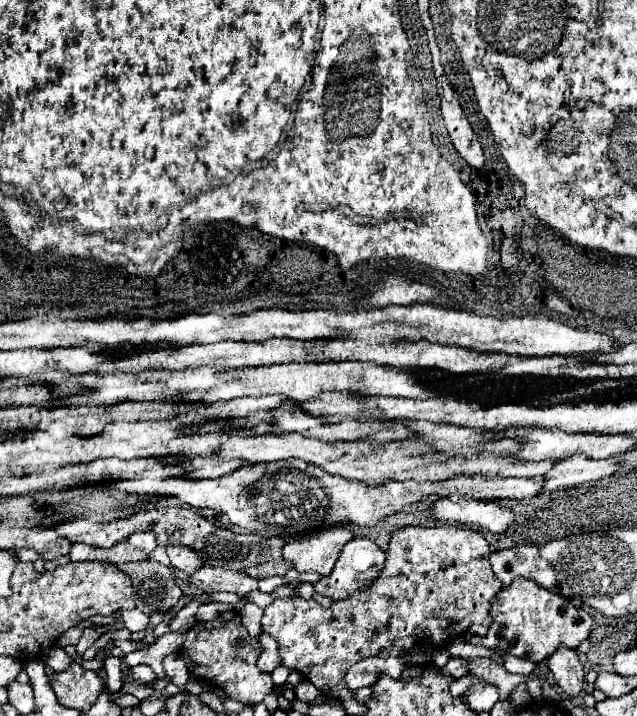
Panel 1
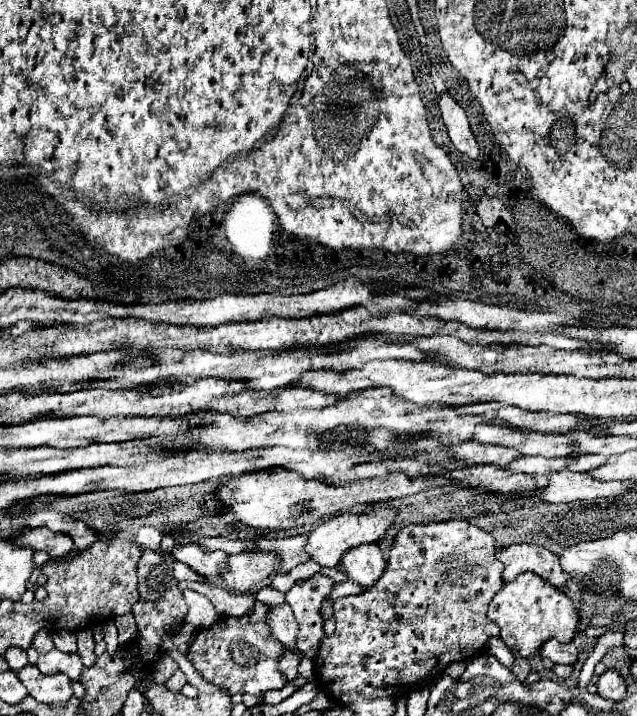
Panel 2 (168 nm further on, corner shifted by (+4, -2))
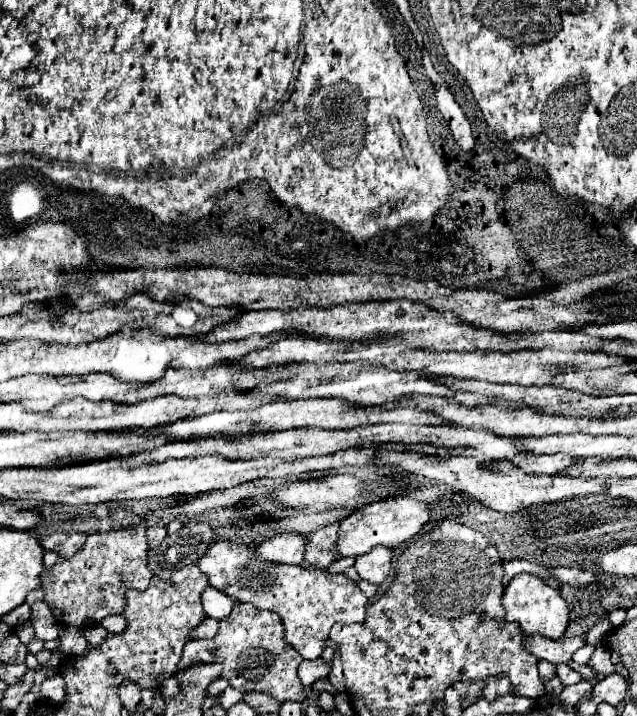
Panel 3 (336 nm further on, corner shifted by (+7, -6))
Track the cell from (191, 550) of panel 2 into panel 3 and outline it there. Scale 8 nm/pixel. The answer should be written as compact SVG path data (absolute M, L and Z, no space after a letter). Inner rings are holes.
M218 541L212 545L204 559L198 561L200 571L210 579L210 585L218 591L234 597L240 603L252 603L256 609L272 611L284 625L284 639L304 659L318 659L324 651L330 627L334 623L364 623L366 605L370 599L358 589L358 585L342 573L328 573L318 567L268 563L256 557L256 549L230 541Z

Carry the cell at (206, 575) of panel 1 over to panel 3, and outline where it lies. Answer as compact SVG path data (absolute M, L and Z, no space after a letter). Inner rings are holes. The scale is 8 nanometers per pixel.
M300 533L276 535L262 545L256 547L260 559L268 559L274 563L290 563L300 565L304 561L304 549L308 545L308 537Z

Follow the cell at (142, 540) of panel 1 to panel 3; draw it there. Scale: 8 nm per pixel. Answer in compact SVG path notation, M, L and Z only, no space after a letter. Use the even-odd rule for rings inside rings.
M152 525L152 527L148 529L148 541L150 541L150 549L158 547L158 545L162 543L162 539L166 537L166 533L168 533L166 525Z

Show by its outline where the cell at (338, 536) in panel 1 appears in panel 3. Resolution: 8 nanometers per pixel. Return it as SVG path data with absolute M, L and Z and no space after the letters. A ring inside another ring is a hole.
M394 495L392 501L378 511L374 509L358 509L354 515L346 517L340 523L340 535L338 535L338 551L340 557L358 557L368 551L372 551L376 545L384 547L398 547L400 543L408 543L412 537L416 537L424 525L432 521L430 509L426 501L412 501L400 495Z

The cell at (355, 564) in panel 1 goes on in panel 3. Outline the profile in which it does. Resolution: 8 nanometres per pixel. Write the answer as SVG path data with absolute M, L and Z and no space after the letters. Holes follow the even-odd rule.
M374 547L372 553L360 555L356 557L356 571L362 579L380 585L388 573L390 573L390 565L392 565L392 549L386 547Z

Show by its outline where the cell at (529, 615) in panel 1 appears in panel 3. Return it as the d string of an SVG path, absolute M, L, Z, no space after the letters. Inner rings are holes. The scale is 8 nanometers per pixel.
M528 573L516 575L504 591L502 605L506 609L506 621L516 621L524 635L540 633L548 639L562 639L568 627L568 605L560 595L560 589L552 587L548 581L536 575L528 575Z

